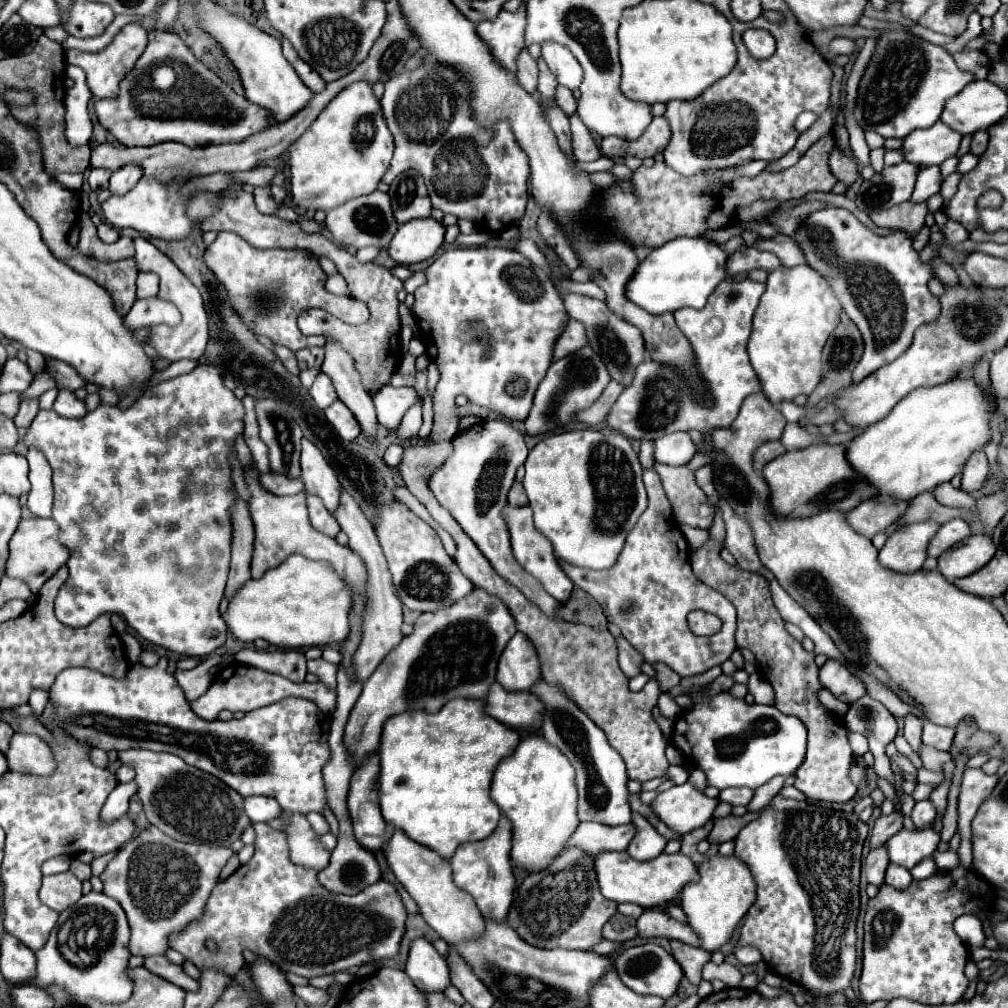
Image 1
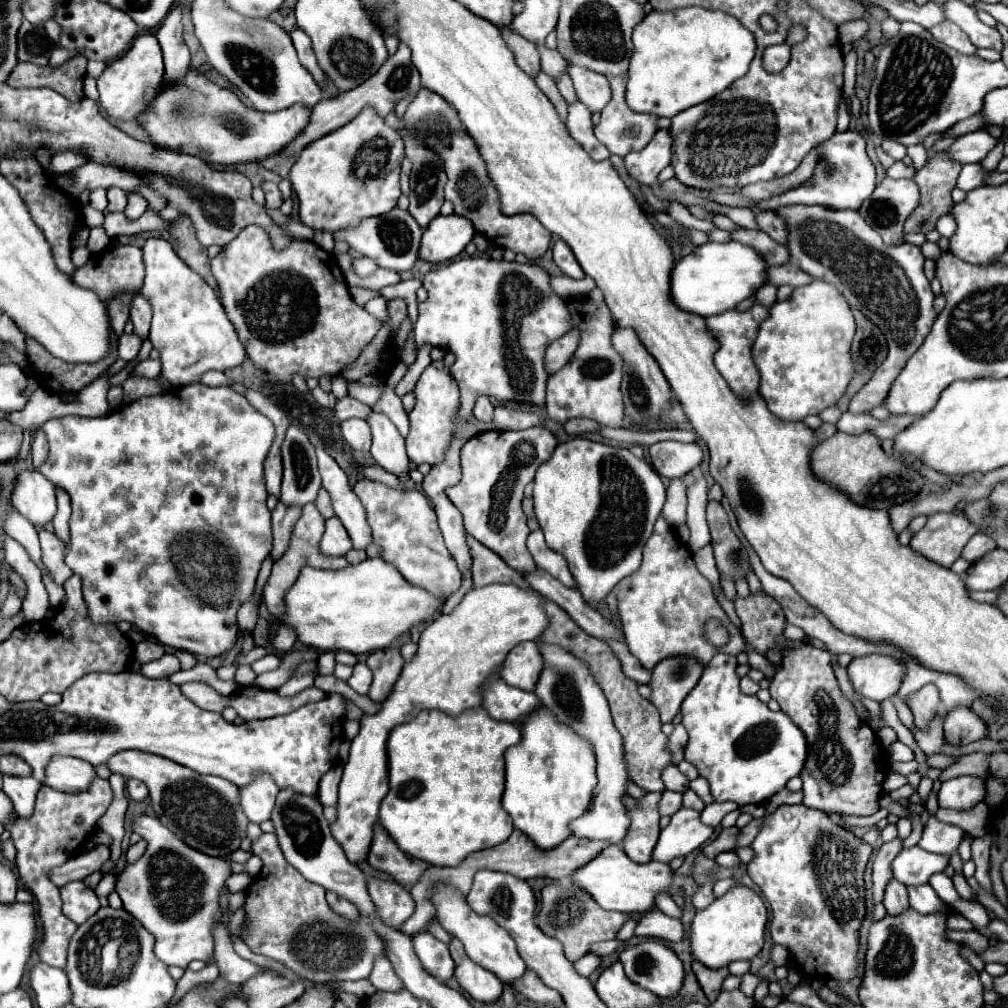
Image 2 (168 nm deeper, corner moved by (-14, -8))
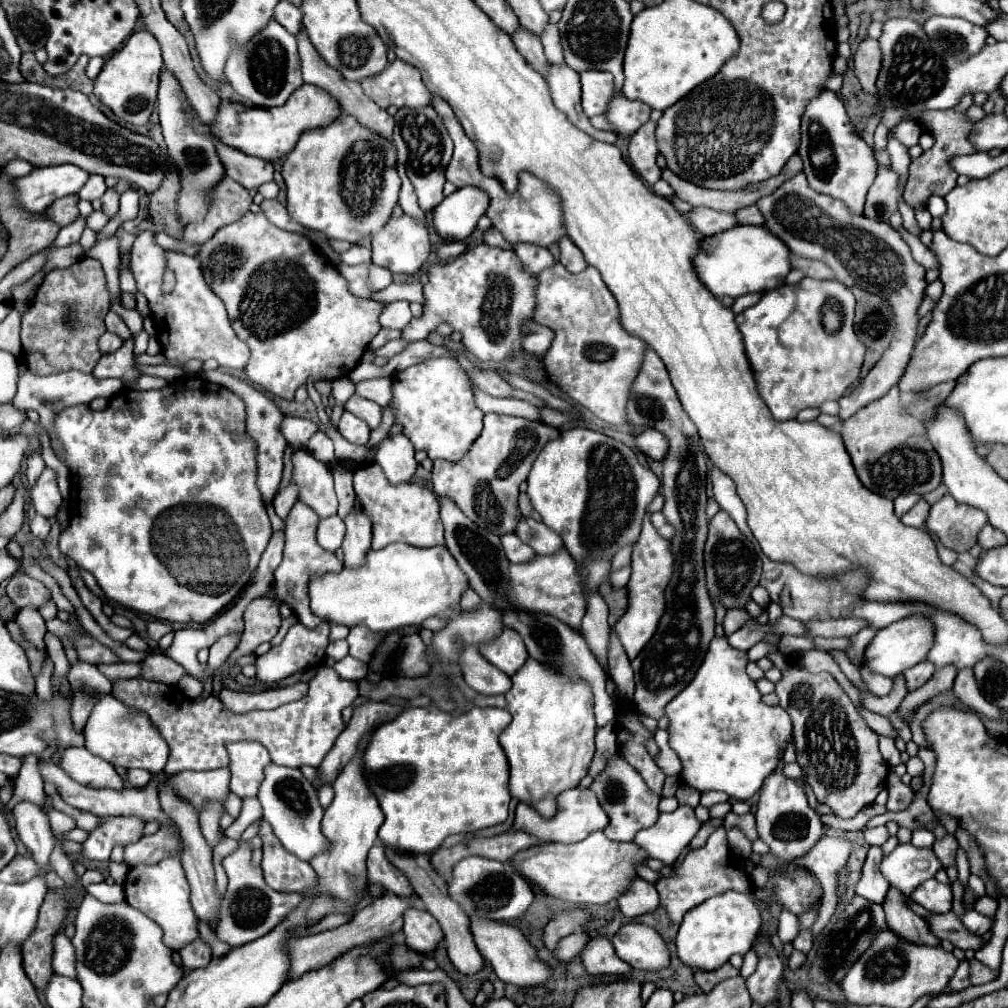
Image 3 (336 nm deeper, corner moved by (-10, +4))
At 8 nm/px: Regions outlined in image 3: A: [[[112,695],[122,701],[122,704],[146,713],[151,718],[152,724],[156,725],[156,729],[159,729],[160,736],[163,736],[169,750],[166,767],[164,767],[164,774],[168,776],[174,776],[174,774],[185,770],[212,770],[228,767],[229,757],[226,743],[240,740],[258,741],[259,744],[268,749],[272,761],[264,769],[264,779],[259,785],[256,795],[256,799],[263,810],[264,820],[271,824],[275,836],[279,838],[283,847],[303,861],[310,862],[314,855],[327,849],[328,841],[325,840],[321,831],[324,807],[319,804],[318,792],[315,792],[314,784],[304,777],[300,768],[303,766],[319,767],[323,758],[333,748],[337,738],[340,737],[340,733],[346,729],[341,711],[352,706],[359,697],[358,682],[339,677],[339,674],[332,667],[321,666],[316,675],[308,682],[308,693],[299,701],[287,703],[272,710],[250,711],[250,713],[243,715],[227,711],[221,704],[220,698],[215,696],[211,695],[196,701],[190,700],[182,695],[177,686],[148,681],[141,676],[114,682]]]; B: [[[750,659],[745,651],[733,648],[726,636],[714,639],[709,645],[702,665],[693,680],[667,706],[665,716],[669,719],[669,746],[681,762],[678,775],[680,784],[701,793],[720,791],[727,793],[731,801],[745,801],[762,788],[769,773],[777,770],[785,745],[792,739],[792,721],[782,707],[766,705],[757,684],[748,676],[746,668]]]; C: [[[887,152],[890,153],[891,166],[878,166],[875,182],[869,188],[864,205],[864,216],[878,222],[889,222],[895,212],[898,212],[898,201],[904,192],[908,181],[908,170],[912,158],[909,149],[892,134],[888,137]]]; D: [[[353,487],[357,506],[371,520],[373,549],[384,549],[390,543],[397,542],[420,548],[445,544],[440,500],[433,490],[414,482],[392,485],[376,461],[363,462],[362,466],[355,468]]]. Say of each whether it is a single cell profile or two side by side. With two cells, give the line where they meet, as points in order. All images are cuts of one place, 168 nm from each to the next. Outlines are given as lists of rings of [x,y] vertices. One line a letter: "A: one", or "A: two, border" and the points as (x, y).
A: two, border (272, 762), (286, 766), (299, 768)
B: one
C: two, border (891, 166), (898, 174), (897, 188), (901, 193)
D: one

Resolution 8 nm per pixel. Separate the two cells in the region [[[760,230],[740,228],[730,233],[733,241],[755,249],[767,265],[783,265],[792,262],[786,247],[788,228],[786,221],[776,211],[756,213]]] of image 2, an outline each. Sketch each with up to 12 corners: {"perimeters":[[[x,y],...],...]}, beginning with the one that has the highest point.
{"perimeters":[[[776,211],[756,213],[761,231],[786,245],[787,224]],[[740,228],[733,241],[755,249],[767,265],[792,262],[786,245],[761,230]]]}

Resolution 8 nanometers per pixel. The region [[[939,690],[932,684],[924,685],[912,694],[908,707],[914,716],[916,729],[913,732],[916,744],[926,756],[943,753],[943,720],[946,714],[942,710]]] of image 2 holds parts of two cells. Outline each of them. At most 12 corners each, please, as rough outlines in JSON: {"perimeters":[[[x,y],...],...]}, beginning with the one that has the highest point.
{"perimeters":[[[924,685],[908,707],[916,728],[926,730],[943,712],[939,690]],[[942,712],[926,730],[913,732],[916,744],[926,756],[943,753]]]}

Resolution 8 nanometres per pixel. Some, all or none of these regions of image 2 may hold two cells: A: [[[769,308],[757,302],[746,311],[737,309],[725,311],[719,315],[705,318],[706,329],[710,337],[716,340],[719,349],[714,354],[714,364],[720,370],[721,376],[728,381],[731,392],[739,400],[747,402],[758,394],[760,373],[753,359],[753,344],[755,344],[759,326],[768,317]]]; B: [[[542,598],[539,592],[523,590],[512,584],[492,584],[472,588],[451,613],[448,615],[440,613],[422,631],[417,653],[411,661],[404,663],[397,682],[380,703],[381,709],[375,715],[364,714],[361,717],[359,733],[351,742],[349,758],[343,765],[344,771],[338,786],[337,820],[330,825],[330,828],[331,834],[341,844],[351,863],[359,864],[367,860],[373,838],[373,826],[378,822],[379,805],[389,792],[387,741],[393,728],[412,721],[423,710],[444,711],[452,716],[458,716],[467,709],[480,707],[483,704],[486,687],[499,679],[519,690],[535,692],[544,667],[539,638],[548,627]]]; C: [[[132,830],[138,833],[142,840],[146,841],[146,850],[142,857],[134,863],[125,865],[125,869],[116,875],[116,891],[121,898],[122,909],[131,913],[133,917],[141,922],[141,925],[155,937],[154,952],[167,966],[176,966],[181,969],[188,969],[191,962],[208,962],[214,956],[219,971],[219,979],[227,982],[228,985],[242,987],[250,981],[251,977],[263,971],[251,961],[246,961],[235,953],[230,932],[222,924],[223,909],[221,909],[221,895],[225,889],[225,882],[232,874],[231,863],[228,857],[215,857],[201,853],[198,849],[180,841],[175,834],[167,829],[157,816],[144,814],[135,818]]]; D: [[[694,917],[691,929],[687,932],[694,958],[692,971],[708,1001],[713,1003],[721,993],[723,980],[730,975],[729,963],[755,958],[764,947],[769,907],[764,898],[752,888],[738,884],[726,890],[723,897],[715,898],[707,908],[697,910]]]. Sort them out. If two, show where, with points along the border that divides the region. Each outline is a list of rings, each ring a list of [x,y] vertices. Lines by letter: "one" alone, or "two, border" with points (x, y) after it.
A: one
B: two, border (538, 640), (522, 640), (506, 655), (502, 662), (502, 668), (499, 671), (501, 678)
C: two, border (221, 924), (212, 931), (214, 955)
D: two, border (694, 960), (699, 960), (711, 968), (727, 966)

